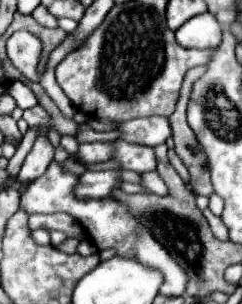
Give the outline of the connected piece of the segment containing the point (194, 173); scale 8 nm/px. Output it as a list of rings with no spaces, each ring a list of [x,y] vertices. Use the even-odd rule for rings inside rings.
[[[194,67],[186,73],[182,89],[180,89],[180,99],[176,105],[176,111],[168,117],[170,119],[170,127],[172,127],[172,139],[174,139],[174,149],[178,153],[178,157],[182,159],[182,163],[188,167],[190,171],[190,185],[194,187],[196,195],[212,195],[212,181],[210,181],[210,173],[208,173],[208,157],[202,149],[202,145],[196,141],[196,135],[192,133],[190,125],[186,123],[186,107],[188,107],[188,99],[190,99],[190,89],[192,83],[202,77],[204,67]]]

